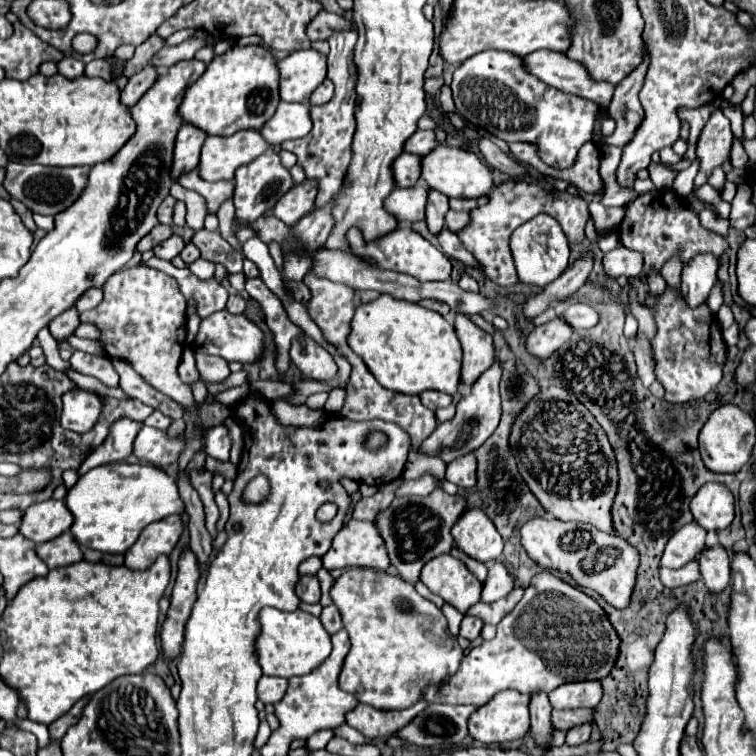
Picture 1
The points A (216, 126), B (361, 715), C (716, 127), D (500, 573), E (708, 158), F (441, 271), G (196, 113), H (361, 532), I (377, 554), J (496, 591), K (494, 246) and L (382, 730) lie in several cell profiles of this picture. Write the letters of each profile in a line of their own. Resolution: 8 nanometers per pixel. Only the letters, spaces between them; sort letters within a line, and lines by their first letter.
A G
B L
C E
D J
F
H I
K

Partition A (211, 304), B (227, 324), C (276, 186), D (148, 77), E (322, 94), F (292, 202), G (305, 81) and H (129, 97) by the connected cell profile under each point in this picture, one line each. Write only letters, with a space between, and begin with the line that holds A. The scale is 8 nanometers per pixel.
A
B
C
D H
E
F
G

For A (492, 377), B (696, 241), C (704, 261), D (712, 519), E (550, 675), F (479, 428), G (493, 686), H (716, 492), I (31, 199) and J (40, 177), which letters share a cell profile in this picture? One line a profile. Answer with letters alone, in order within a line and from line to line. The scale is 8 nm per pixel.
A F
B
C
D H
E G
I J

